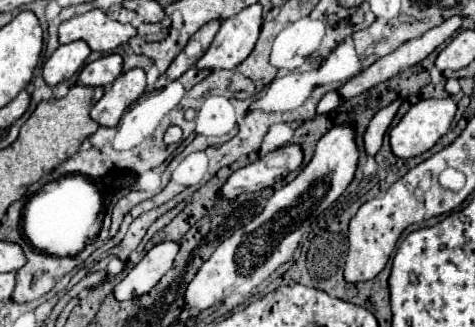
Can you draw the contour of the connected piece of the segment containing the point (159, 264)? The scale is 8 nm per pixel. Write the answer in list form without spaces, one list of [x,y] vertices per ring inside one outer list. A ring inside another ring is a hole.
[[[173,241],[159,243],[151,251],[147,251],[147,255],[131,269],[131,273],[121,283],[115,285],[113,289],[115,299],[127,301],[149,293],[159,283],[159,279],[171,269],[177,251],[179,245]]]

